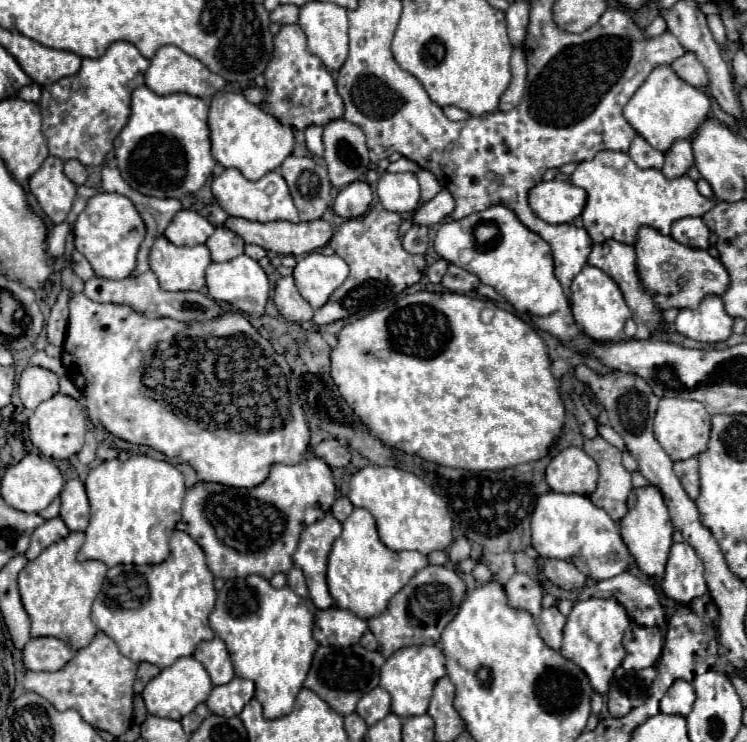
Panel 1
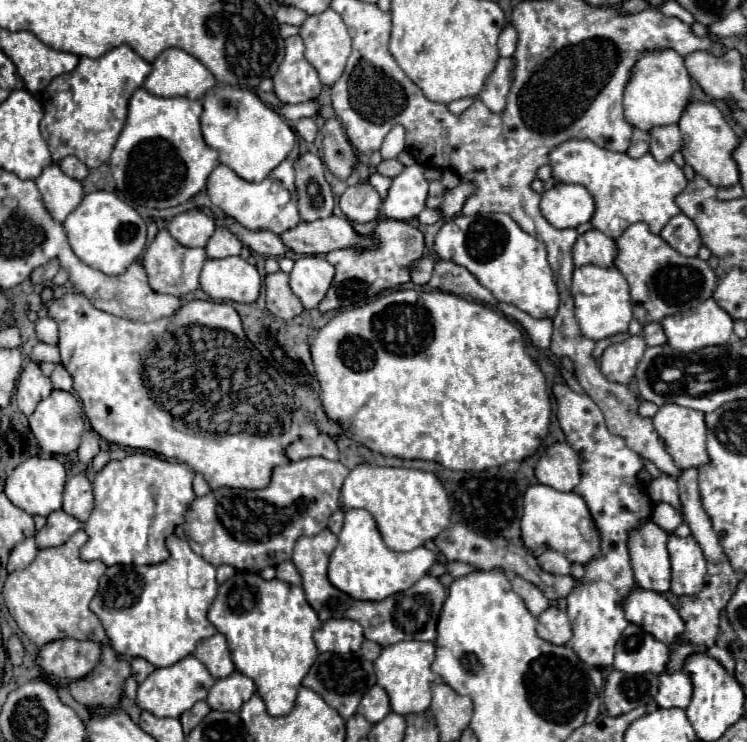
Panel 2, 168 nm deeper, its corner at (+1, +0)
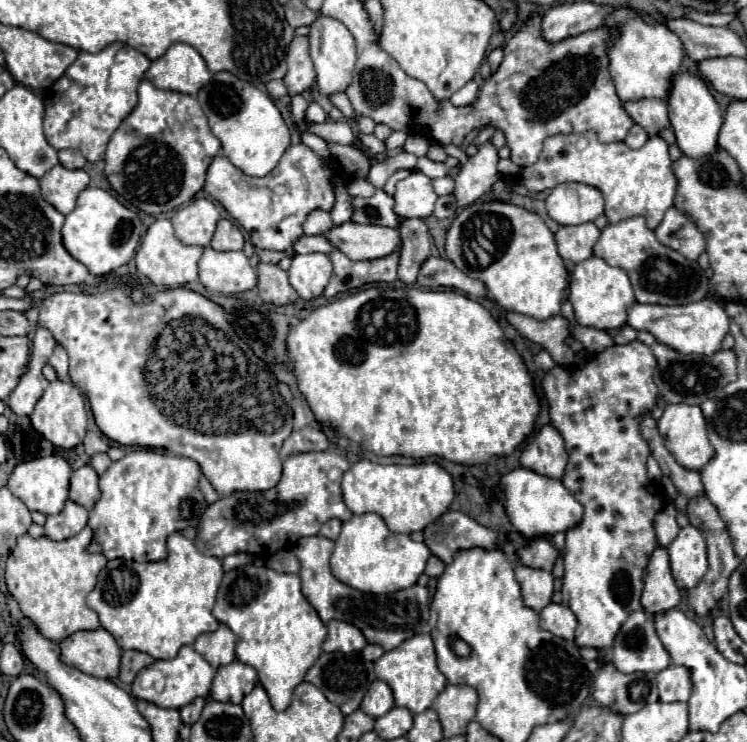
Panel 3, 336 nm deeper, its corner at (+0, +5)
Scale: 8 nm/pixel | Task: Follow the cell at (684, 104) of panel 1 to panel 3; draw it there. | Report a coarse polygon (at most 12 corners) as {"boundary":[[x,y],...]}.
{"boundary":[[617,5],[603,21],[621,101],[667,99],[683,43]]}

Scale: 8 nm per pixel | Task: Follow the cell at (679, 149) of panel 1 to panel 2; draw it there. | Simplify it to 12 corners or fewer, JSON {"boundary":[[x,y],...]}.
{"boundary":[[676,124],[650,130],[650,154],[670,160],[682,148]]}

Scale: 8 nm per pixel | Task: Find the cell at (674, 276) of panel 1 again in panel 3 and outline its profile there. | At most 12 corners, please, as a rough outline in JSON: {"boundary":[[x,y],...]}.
{"boundary":[[643,217],[609,223],[593,255],[625,269],[639,303],[709,295],[697,261],[661,245]]}

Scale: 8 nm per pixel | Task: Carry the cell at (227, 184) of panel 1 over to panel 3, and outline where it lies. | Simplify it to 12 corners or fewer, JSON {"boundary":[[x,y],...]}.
{"boundary":[[291,145],[265,177],[217,155],[203,191],[257,249],[291,251],[335,203],[333,163]]}

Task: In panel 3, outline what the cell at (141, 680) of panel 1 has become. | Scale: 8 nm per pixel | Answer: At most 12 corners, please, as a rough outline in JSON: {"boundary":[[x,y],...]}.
{"boundary":[[123,651],[119,679],[127,685],[155,659],[141,651]]}

